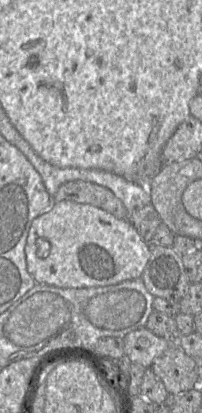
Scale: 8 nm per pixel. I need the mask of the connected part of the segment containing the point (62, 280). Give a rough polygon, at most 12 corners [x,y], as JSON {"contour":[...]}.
{"contour":[[56,201],[29,228],[36,284],[115,285],[150,258],[129,219]]}

